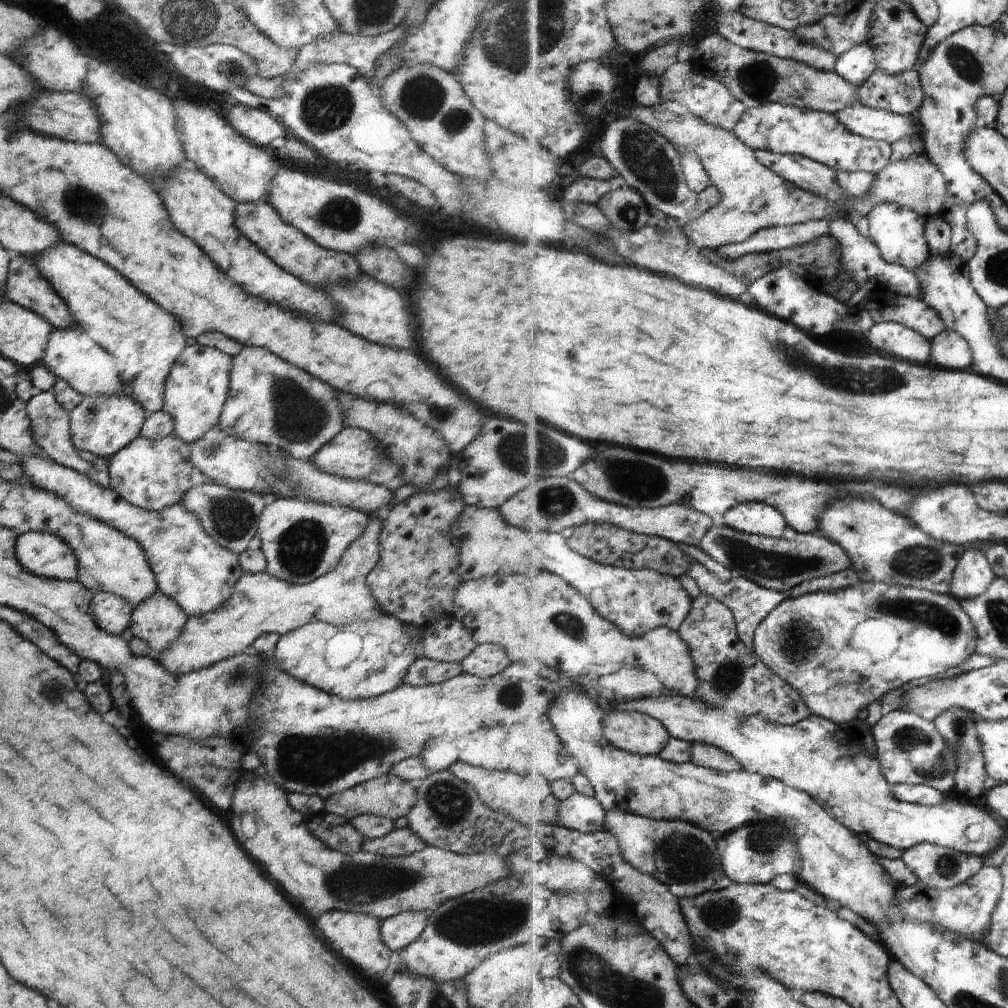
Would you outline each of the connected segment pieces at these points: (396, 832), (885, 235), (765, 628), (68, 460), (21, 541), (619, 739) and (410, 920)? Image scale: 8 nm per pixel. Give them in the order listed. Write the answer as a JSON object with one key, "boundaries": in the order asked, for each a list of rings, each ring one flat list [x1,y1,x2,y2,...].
{"boundaries":[[[408,827,394,829,386,836,377,839,366,839,361,850,379,854,385,857,401,857,422,850,426,844,419,839]],[[893,202,875,206,869,212,867,218,869,219,871,236,881,248,882,254,887,261,901,264,916,274,929,266,928,262,934,254,930,248,928,238,926,238,928,218,914,209]],[[862,582,858,586,846,588,838,592,820,591,801,597,789,596,778,607,764,623,758,627,755,640,755,650,762,657,762,660,769,665,775,673,778,673,784,680,797,688,805,698,806,704,811,708,814,715,818,715,837,723,853,722,858,720,858,714,868,708,873,702,881,700,904,684,914,684,923,682,930,678,938,678,944,671,959,667,965,663,972,655,978,654,982,645,981,636,977,625,974,624,969,612,966,612,961,599,952,594,935,593,928,589,919,589,918,587,905,587,900,585,891,585,881,582]],[[41,391,34,395,26,404,27,415,31,420,32,436,39,451,48,455,50,459,59,465,75,470,86,476,87,479,92,480,93,483,108,489,110,486,109,461,102,457,96,457,94,462,87,462,78,456,77,450,71,441,69,412,65,411,56,402,52,391]],[[38,531,21,534,15,540,14,554,22,568,32,574,59,581,77,580,77,558,56,535]],[[613,711,605,731,611,743,640,756,661,755,674,738,661,720,638,711]],[[425,911,400,912,380,920,380,934,384,944,393,952,414,942,426,928,428,913]]]}

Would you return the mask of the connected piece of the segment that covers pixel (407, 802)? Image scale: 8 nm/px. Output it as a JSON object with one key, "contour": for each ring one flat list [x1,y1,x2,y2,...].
{"contour":[[388,772,375,779,357,784,345,791,334,793,324,800,322,812,330,815,338,815,351,821,358,815,376,815,388,817,395,821,401,816,406,816,415,805,417,794,415,788,402,778]]}

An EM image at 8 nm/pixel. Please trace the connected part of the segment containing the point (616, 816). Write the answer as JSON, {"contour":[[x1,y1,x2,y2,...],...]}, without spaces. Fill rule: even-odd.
{"contour":[[610,811,607,815,606,829,616,833,623,848,623,855,640,870,654,875,664,884,684,884,707,880,716,882,724,868,720,862,723,856,718,850,717,836,700,826,692,826,681,820,652,820,630,812]]}

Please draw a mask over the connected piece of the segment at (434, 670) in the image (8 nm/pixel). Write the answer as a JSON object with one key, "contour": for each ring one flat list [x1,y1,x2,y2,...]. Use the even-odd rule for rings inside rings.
{"contour":[[422,656,408,667,404,682,413,687,440,684,462,672,460,663,441,663]]}

